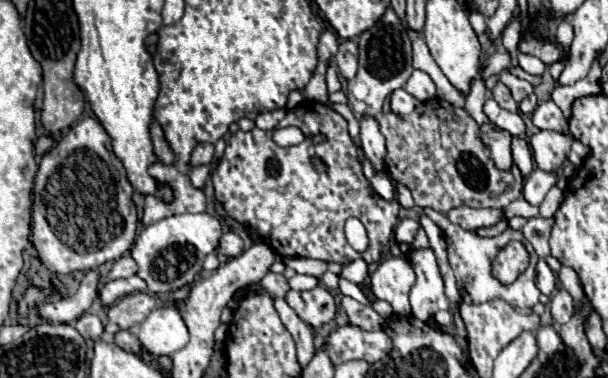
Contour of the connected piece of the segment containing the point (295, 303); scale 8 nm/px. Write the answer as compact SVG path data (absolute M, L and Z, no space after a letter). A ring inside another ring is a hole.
M317 286L313 290L303 290L303 292L289 290L285 294L285 302L297 312L297 316L305 324L309 324L313 328L319 328L319 326L331 322L337 312L335 298L323 286Z

